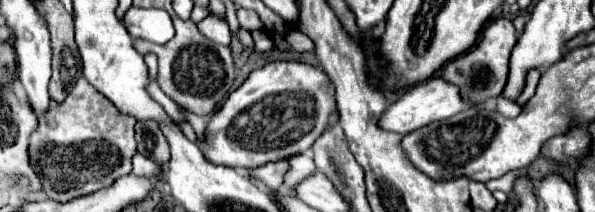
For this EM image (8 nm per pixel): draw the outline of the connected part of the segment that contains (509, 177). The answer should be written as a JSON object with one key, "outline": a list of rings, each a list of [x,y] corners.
{"outline":[[[529,166],[521,170],[514,170],[508,172],[507,174],[503,175],[501,178],[490,180],[485,185],[491,192],[495,190],[501,190],[505,192],[507,195],[511,195],[513,192],[513,186],[515,180],[519,176],[527,176],[528,170],[529,170]]]}

